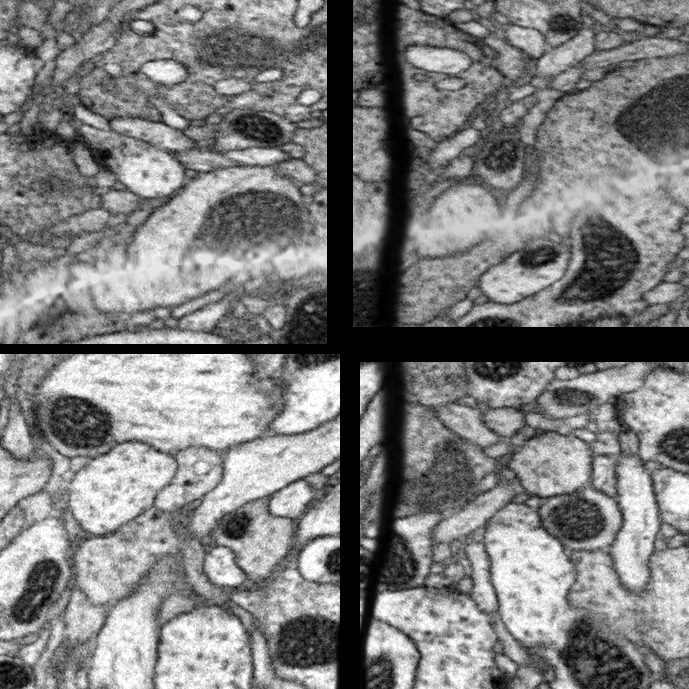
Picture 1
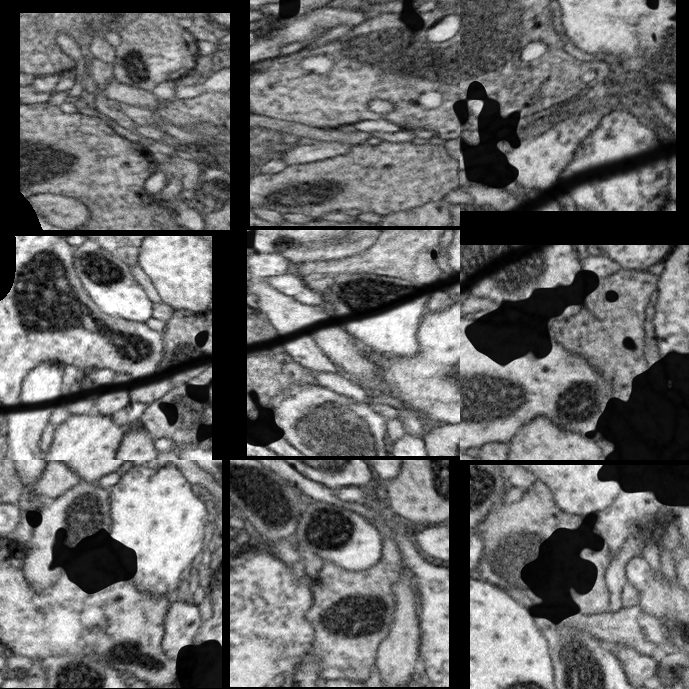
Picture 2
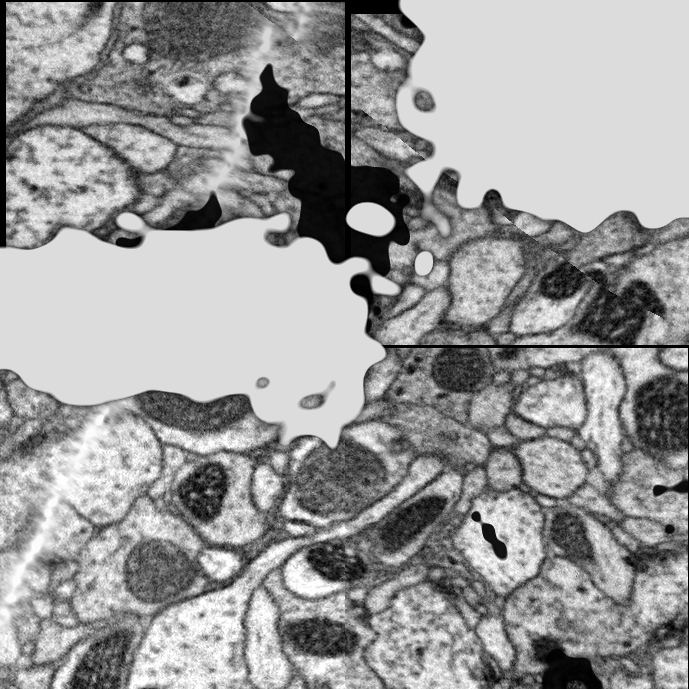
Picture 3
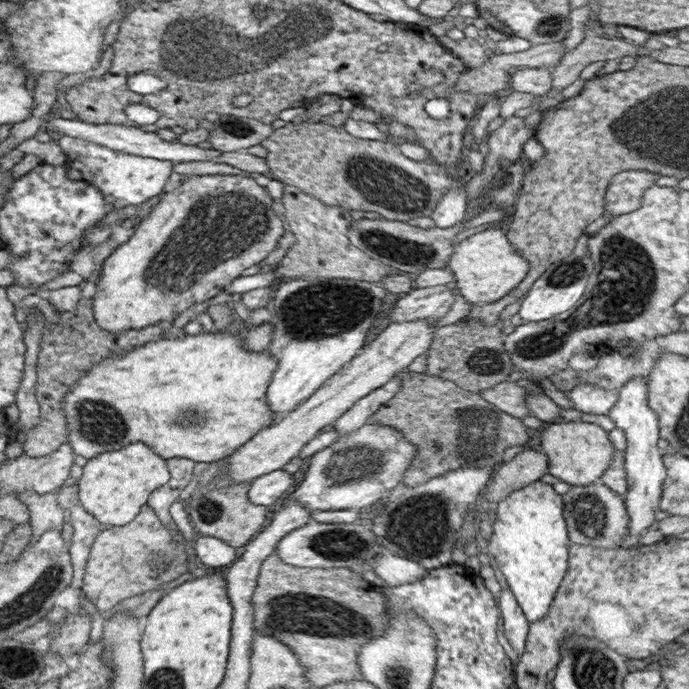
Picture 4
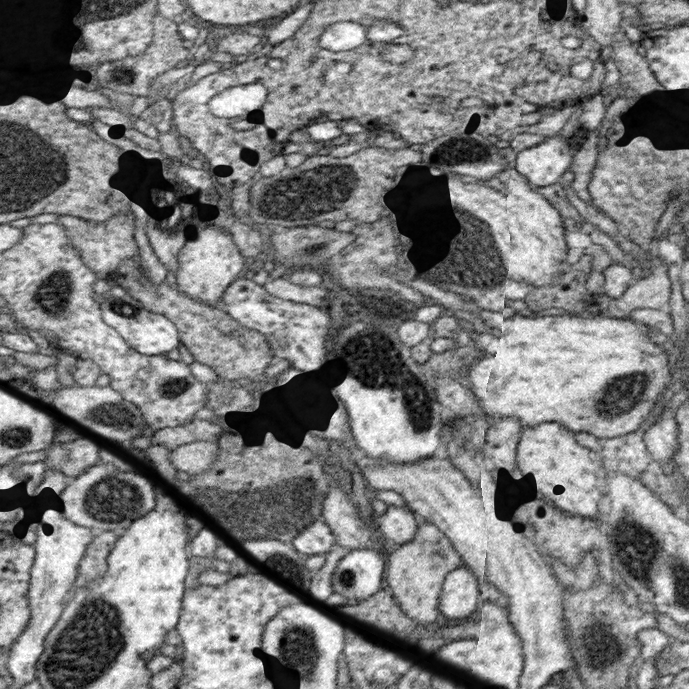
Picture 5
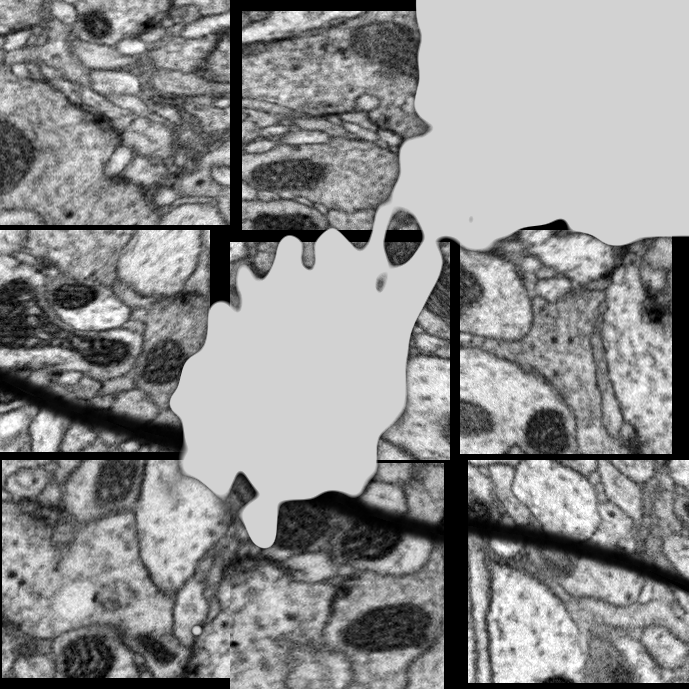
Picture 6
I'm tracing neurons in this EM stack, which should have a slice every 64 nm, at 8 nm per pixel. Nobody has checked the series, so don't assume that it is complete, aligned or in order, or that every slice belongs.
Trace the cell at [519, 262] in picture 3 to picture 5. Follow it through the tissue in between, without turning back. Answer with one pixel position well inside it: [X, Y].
[209, 263]

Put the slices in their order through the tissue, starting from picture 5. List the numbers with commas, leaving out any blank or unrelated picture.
5, 1, 4, 6, 2, 3

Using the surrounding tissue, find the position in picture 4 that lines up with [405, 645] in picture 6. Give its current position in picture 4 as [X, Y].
[299, 630]

